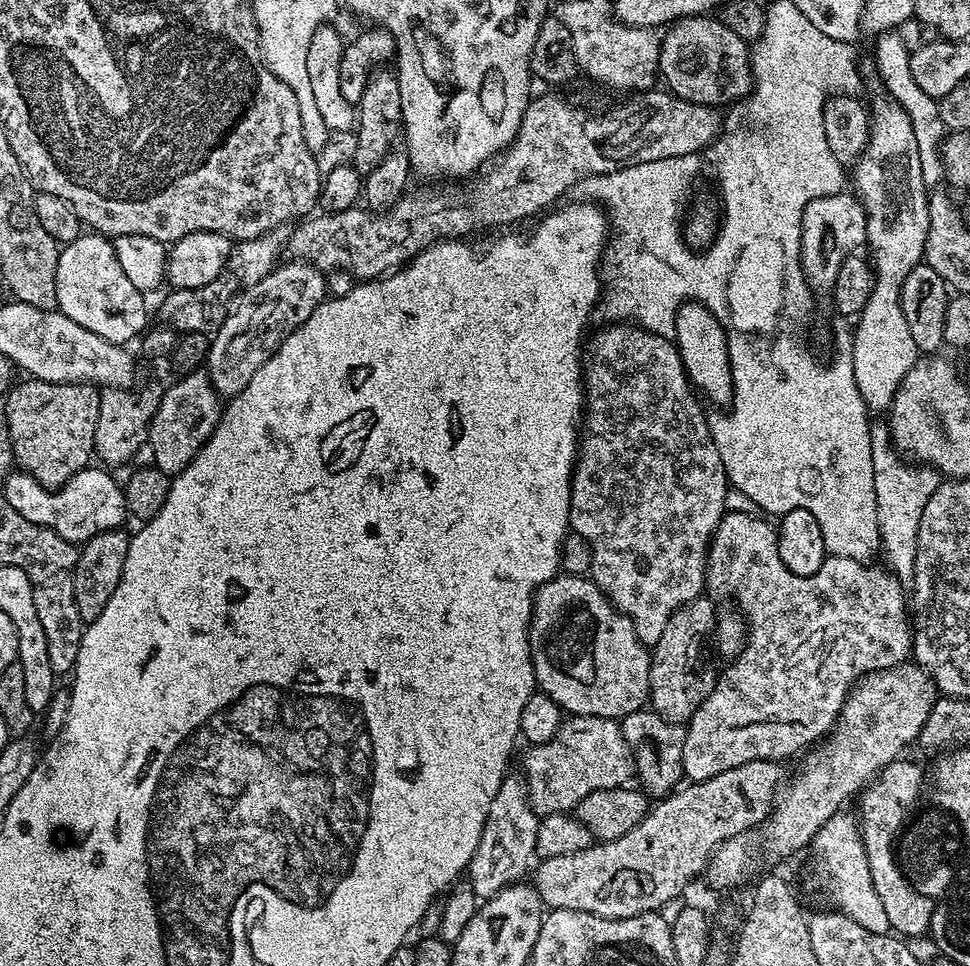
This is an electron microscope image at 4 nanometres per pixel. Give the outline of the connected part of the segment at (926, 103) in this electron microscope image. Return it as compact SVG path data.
M884 33L877 37L876 62L882 74L882 80L887 95L891 96L904 112L911 116L915 123L919 152L919 175L921 181L926 185L937 184L943 179L943 167L941 165L941 144L946 136L946 129L940 119L939 103L935 97L923 93L918 84L914 82L914 76L910 73L911 51L909 45L905 45L903 40L896 36L897 33Z

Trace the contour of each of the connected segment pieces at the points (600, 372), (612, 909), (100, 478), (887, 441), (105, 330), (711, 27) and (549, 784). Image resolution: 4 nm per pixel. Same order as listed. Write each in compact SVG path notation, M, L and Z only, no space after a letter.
M612 322L604 328L592 340L592 349L587 349L586 363L582 368L584 378L584 407L582 409L582 435L578 440L578 455L572 469L572 493L570 494L570 510L568 511L568 523L571 531L586 538L586 542L592 540L590 550L596 548L596 569L591 571L590 578L601 590L608 590L605 596L616 607L617 612L627 616L636 616L632 623L634 630L640 628L636 635L638 639L644 636L642 643L652 640L656 644L658 638L662 638L662 630L666 630L666 622L670 622L670 614L674 614L683 604L689 604L696 600L706 588L704 571L708 569L708 547L712 544L712 535L720 525L720 519L724 517L730 493L728 476L722 466L722 458L718 458L718 450L714 446L714 438L708 429L708 416L700 409L696 401L697 393L694 391L688 374L684 370L684 363L680 357L680 350L669 337L659 336L647 329L631 322Z
M755 760L734 766L734 770L722 770L722 774L714 774L714 778L689 783L689 788L681 787L671 796L653 803L642 822L638 822L630 834L622 834L622 838L593 843L591 848L578 850L578 854L540 860L535 865L534 887L541 905L549 909L589 912L607 920L621 920L664 908L685 891L683 888L695 876L697 879L703 873L712 851L726 842L726 838L743 836L751 833L751 828L759 829L763 825L772 813L772 805L785 783L784 767L783 763L775 760Z
M89 466L74 474L61 488L43 488L28 472L12 470L4 480L2 494L6 502L10 502L10 506L22 514L22 518L38 526L46 526L80 546L94 534L119 528L125 523L124 519L129 519L124 489L120 484L116 485L115 478L108 472L111 471L100 466Z
M870 423L870 454L874 458L874 498L876 499L876 521L880 531L882 556L888 559L887 567L901 585L911 585L916 561L918 526L922 522L922 510L930 502L930 494L942 483L937 469L917 466L905 462L892 447L892 434L887 423Z
M81 234L76 240L63 245L60 248L58 258L58 274L56 285L58 286L58 308L73 319L79 326L84 326L99 338L119 345L127 345L127 340L132 340L141 335L149 327L148 308L144 305L145 293L138 291L134 282L126 278L122 271L122 262L118 262L118 254L114 254L112 240L103 234Z
M711 15L682 17L667 25L660 41L659 75L667 91L689 104L721 106L743 101L752 91L749 41Z
M572 716L561 723L558 734L550 742L538 744L527 749L524 756L524 785L528 787L528 800L537 816L549 816L559 812L571 813L588 794L600 790L625 787L633 779L636 763L630 746L622 734L620 724L601 716Z

